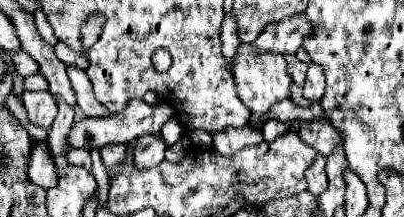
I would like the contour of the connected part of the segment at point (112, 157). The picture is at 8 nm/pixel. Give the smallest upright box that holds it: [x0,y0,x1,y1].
[100,143,126,173]

